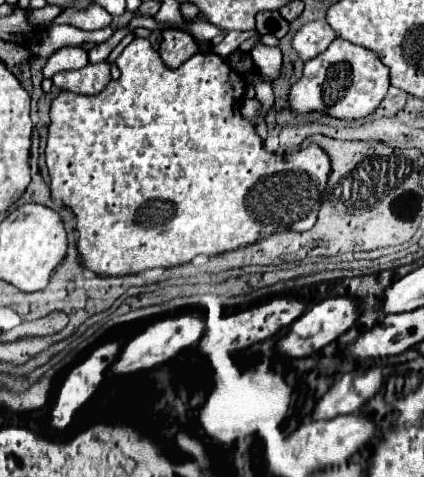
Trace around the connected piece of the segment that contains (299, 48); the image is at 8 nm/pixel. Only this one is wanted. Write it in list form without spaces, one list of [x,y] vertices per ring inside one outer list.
[[[319,19],[319,21],[311,21],[303,25],[297,31],[297,35],[293,37],[293,47],[303,61],[309,61],[315,55],[323,53],[335,37],[337,33],[333,33],[331,25],[327,25],[325,19]]]

